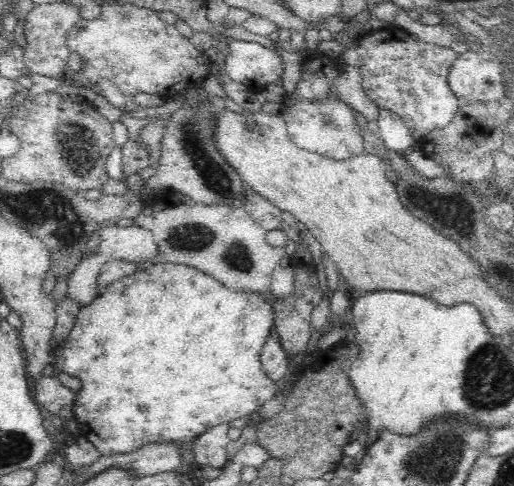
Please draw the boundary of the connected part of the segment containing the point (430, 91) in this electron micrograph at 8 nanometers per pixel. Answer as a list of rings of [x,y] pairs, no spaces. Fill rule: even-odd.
[[[391,24],[384,28],[371,29],[359,36],[350,47],[343,47],[340,58],[345,64],[358,66],[361,69],[362,85],[369,100],[376,102],[380,108],[386,108],[394,114],[398,114],[405,121],[405,125],[409,127],[411,135],[419,139],[436,128],[447,126],[459,110],[459,99],[450,89],[448,83],[450,66],[453,66],[453,61],[458,55],[457,51],[451,47],[423,42],[409,32]]]

